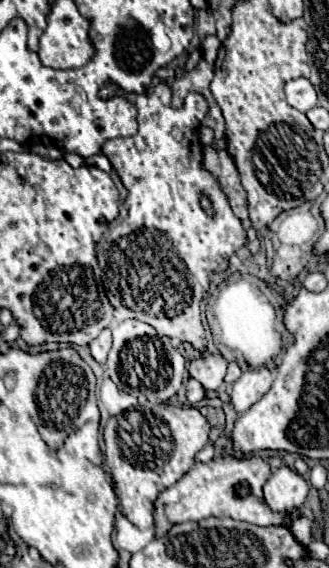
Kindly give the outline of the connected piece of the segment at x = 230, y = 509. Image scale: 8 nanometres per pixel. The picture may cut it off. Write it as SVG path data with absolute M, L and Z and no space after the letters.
M219 456L209 462L195 462L195 466L171 488L163 490L157 496L153 506L155 518L155 538L165 536L169 526L181 522L199 522L203 518L233 518L245 520L257 526L279 526L283 522L291 522L285 514L275 514L263 500L263 484L269 478L269 464L263 458L235 458L235 456Z

